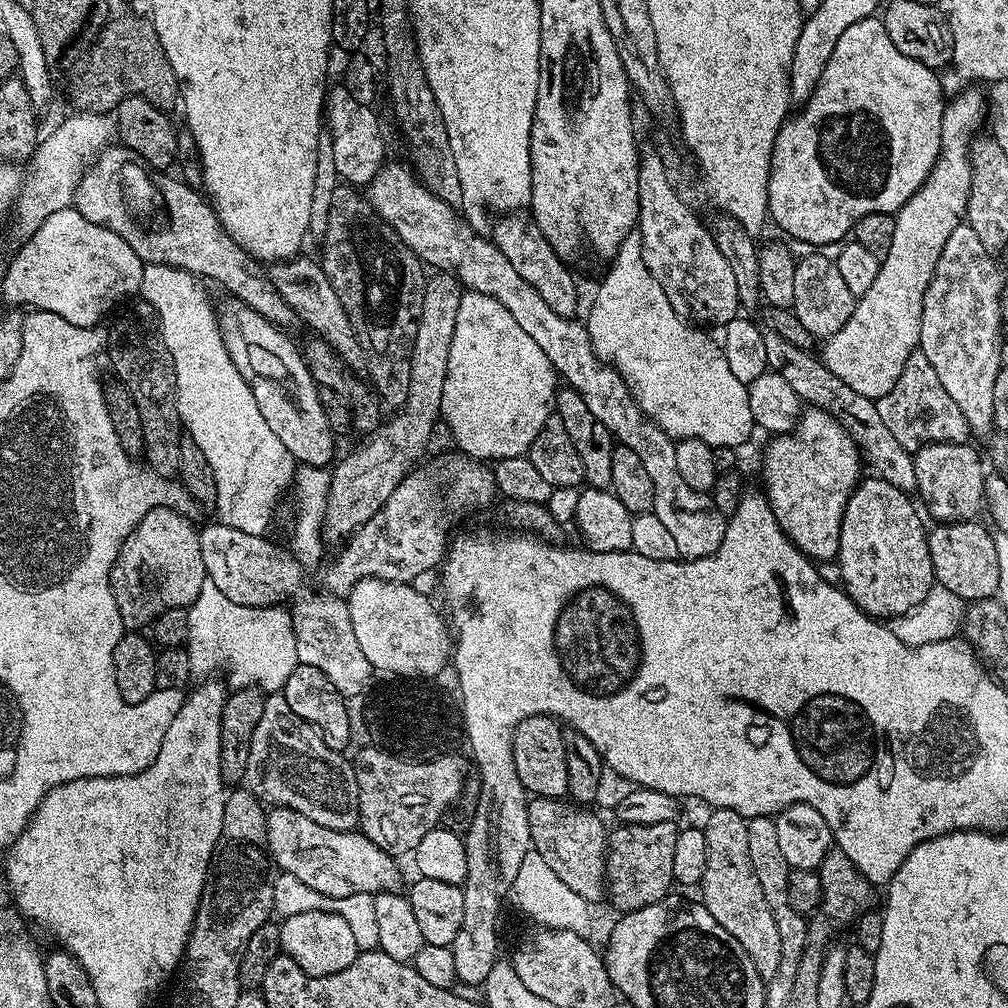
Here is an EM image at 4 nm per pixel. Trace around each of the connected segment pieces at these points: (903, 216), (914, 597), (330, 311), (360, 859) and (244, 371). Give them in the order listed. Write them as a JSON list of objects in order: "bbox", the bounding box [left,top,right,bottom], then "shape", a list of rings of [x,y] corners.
[{"bbox":[822,87,986,401],"shape":[[[979,87],[966,88],[968,89],[965,92],[958,93],[953,100],[951,97],[945,103],[940,156],[936,159],[934,170],[928,175],[928,181],[901,206],[899,212],[895,213],[894,242],[890,242],[890,250],[880,261],[878,278],[874,278],[866,294],[858,297],[854,314],[850,314],[846,326],[842,326],[838,334],[823,341],[822,359],[826,367],[838,374],[838,378],[842,378],[842,382],[846,382],[850,390],[858,390],[858,394],[874,401],[894,390],[894,382],[898,382],[910,354],[917,351],[922,330],[922,306],[926,290],[936,273],[942,246],[946,246],[946,238],[954,234],[954,230],[965,219],[968,211],[968,191],[972,181],[970,149],[974,137],[979,133],[976,131],[979,130],[980,123],[984,124],[986,120],[986,96],[983,91],[980,93],[976,89]]]},{"bbox":[840,479,936,618],"shape":[[[865,479],[853,491],[840,527],[840,584],[869,616],[895,618],[914,610],[936,583],[930,562],[929,529],[924,528],[925,517],[919,507],[912,505],[909,493],[885,480],[871,479]]]},{"bbox":[267,254,368,374],"shape":[[[301,254],[291,260],[281,260],[273,263],[267,269],[268,277],[272,280],[276,292],[286,298],[288,305],[295,310],[301,321],[305,320],[313,328],[315,335],[331,346],[333,351],[356,374],[364,374],[368,371],[368,359],[364,348],[360,345],[360,339],[356,336],[354,326],[338,298],[334,294],[334,286],[330,278],[324,272],[323,263],[307,260],[307,255]]]},{"bbox":[267,808,400,898],"shape":[[[289,808],[267,809],[268,821],[268,854],[272,857],[273,865],[280,872],[289,872],[298,878],[298,882],[306,882],[310,890],[314,890],[323,896],[330,898],[346,898],[350,894],[359,892],[400,892],[400,868],[395,859],[383,852],[378,846],[374,846],[372,840],[368,840],[359,831],[339,832],[330,830],[326,826],[318,826],[318,822],[310,822],[306,814],[298,814]]]},{"bbox":[216,295,337,468],"shape":[[[229,295],[226,300],[216,308],[216,321],[220,323],[222,342],[231,354],[234,366],[247,380],[250,390],[256,395],[258,410],[262,410],[262,418],[266,418],[266,426],[270,436],[273,436],[294,459],[300,460],[301,465],[310,468],[322,468],[333,463],[332,451],[335,450],[337,441],[334,439],[329,422],[326,420],[322,402],[319,401],[320,388],[312,379],[304,353],[287,336],[287,331],[281,330],[277,325],[262,318],[262,314],[248,308],[246,302]]]}]

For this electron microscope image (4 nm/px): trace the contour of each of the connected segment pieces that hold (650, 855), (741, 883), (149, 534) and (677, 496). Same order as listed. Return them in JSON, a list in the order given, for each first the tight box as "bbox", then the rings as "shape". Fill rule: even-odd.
[{"bbox":[606,822,678,913],"shape":[[[657,822],[646,826],[645,824],[620,824],[613,827],[608,834],[608,855],[606,857],[606,892],[612,896],[612,904],[617,913],[642,910],[654,902],[665,899],[668,892],[674,888],[672,875],[674,874],[674,842],[678,842],[678,828],[670,822]]]},{"bbox":[698,808,782,982],"shape":[[[712,808],[708,821],[702,824],[706,834],[706,874],[702,874],[698,891],[702,895],[702,903],[710,914],[729,934],[734,934],[750,954],[754,962],[754,970],[766,982],[774,978],[778,964],[782,962],[782,937],[778,934],[778,922],[774,922],[774,914],[770,910],[770,902],[766,902],[766,894],[762,894],[762,886],[758,882],[758,874],[754,874],[754,866],[750,862],[750,845],[748,840],[748,820],[729,808]]]},{"bbox":[112,508,209,630],"shape":[[[152,508],[146,518],[125,538],[116,564],[112,567],[112,593],[118,602],[125,629],[144,630],[156,617],[171,608],[186,608],[198,598],[204,583],[209,581],[206,562],[202,562],[202,546],[197,525],[185,513],[174,508]]]},{"bbox":[366,163,728,560],"shape":[[[385,163],[376,177],[366,186],[368,200],[374,210],[395,230],[398,238],[414,250],[416,257],[425,265],[444,272],[451,272],[467,291],[492,296],[514,317],[514,322],[526,330],[538,346],[550,358],[556,375],[567,387],[582,394],[582,402],[594,413],[594,418],[610,430],[619,443],[630,446],[634,454],[650,474],[654,482],[654,506],[651,512],[670,530],[678,546],[678,554],[686,560],[706,558],[722,546],[728,520],[719,512],[709,493],[694,490],[678,470],[674,454],[676,440],[666,433],[642,411],[626,386],[622,374],[611,364],[604,363],[594,350],[587,327],[579,319],[559,316],[546,306],[542,294],[514,270],[506,254],[487,235],[479,236],[477,229],[467,219],[459,216],[453,205],[442,202],[434,193],[421,184],[415,173],[405,164]]]}]

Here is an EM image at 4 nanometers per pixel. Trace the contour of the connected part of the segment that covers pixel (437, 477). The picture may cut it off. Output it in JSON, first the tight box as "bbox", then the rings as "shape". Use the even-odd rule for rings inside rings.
{"bbox":[323,454,498,597],"shape":[[[463,454],[455,455],[446,457],[437,466],[436,472],[430,473],[429,476],[420,472],[421,470],[409,472],[406,478],[402,478],[394,494],[386,498],[382,510],[378,510],[374,518],[370,518],[353,536],[343,541],[336,561],[324,572],[325,586],[323,587],[329,593],[338,597],[347,597],[352,587],[365,576],[389,580],[395,584],[412,584],[419,576],[426,575],[432,567],[435,569],[443,561],[450,543],[450,533],[453,531],[451,530],[452,516],[448,512],[472,512],[475,508],[486,507],[498,496],[495,471],[485,461],[474,460]]]}

